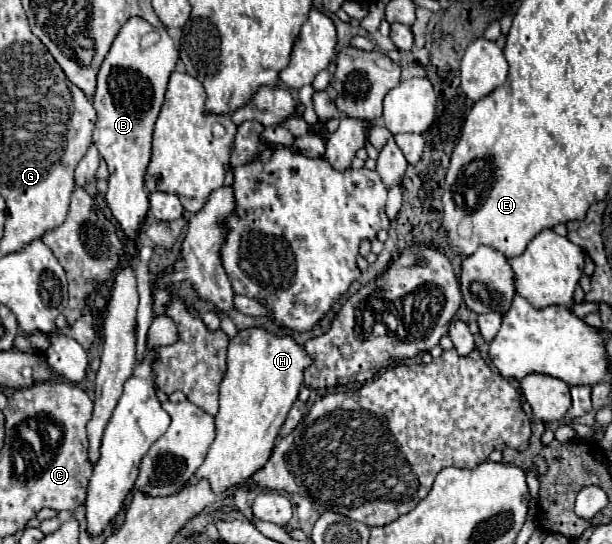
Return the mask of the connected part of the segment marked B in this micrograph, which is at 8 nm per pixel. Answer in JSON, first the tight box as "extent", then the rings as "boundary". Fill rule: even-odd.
{"extent":[93,17,178,237],"boundary":[[[131,17],[121,27],[119,35],[115,37],[115,41],[99,69],[99,75],[97,75],[97,91],[95,91],[95,99],[93,99],[93,107],[97,111],[97,125],[95,125],[95,133],[93,133],[93,143],[99,149],[99,155],[109,165],[111,175],[109,175],[109,189],[107,189],[105,197],[107,197],[111,213],[115,215],[115,219],[119,221],[119,225],[123,227],[127,237],[135,237],[135,233],[139,231],[141,221],[145,219],[147,209],[149,209],[149,197],[143,187],[143,175],[145,175],[145,169],[151,159],[151,133],[153,133],[153,125],[157,121],[159,109],[163,105],[167,79],[173,73],[178,61],[178,48],[165,28],[157,30],[157,27],[149,25],[145,19]],[[153,31],[159,32],[159,41],[153,45],[145,45],[143,37]]]}

